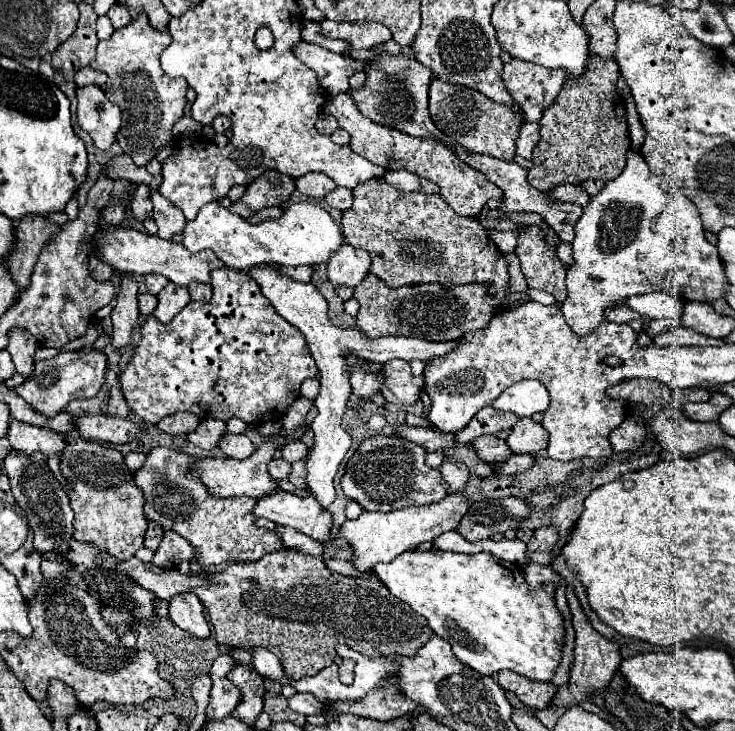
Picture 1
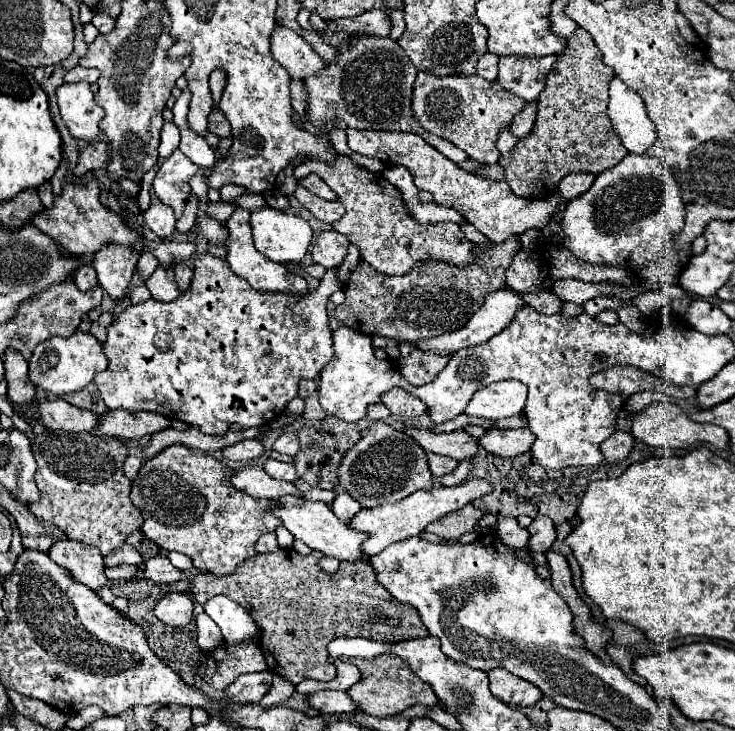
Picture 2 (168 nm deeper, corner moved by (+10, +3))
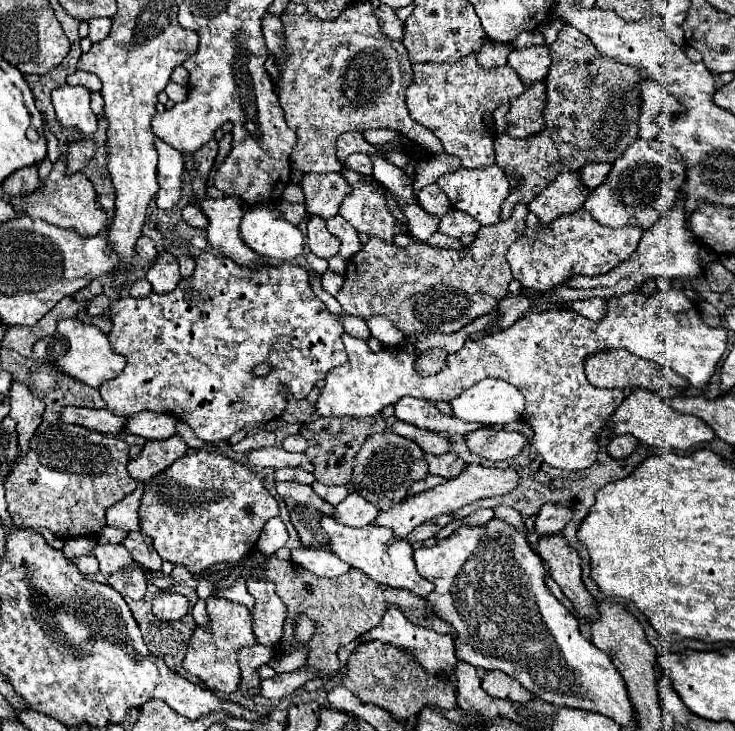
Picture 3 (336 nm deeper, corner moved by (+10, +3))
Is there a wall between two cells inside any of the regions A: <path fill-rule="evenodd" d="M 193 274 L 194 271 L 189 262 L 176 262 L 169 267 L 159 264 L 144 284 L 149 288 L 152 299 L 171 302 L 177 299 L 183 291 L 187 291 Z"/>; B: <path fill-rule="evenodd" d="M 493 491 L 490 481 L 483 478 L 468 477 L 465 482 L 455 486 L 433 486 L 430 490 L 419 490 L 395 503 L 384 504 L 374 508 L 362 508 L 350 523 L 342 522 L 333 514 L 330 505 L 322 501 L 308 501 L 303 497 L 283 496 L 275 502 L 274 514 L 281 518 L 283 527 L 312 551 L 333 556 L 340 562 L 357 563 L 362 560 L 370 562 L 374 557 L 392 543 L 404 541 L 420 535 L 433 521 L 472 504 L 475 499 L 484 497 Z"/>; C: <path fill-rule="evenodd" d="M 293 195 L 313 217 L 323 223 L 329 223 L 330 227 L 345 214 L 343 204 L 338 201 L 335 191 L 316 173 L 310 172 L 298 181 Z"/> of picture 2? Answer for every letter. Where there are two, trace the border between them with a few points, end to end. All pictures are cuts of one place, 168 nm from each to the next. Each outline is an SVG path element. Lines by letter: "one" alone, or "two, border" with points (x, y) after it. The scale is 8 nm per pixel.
A: two, border (173, 265), (174, 281), (181, 292)
B: two, border (348, 523), (352, 528), (364, 531), (369, 535), (360, 545), (360, 548), (370, 557)
C: two, border (298, 184), (326, 200), (337, 200)

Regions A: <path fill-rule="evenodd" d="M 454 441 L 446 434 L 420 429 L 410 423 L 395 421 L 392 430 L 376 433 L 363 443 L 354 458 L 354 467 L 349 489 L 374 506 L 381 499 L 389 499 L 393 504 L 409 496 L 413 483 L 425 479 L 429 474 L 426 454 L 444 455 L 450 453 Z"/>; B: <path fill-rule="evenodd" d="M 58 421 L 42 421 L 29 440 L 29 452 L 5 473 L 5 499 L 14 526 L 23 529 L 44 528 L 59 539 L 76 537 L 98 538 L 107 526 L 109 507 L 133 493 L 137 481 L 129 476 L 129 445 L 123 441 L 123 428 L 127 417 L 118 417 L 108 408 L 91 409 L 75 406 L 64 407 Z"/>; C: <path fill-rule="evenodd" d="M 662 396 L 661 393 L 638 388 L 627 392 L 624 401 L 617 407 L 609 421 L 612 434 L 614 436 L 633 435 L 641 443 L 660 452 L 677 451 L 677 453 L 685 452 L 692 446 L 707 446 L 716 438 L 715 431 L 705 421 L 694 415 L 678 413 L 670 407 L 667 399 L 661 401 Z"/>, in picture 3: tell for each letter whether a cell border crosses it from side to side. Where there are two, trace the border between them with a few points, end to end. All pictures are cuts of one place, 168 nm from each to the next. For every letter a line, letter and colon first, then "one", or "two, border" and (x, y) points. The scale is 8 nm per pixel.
A: two, border (391, 430), (412, 440), (425, 454)
B: two, border (59, 421), (79, 424), (99, 432), (121, 435)
C: one

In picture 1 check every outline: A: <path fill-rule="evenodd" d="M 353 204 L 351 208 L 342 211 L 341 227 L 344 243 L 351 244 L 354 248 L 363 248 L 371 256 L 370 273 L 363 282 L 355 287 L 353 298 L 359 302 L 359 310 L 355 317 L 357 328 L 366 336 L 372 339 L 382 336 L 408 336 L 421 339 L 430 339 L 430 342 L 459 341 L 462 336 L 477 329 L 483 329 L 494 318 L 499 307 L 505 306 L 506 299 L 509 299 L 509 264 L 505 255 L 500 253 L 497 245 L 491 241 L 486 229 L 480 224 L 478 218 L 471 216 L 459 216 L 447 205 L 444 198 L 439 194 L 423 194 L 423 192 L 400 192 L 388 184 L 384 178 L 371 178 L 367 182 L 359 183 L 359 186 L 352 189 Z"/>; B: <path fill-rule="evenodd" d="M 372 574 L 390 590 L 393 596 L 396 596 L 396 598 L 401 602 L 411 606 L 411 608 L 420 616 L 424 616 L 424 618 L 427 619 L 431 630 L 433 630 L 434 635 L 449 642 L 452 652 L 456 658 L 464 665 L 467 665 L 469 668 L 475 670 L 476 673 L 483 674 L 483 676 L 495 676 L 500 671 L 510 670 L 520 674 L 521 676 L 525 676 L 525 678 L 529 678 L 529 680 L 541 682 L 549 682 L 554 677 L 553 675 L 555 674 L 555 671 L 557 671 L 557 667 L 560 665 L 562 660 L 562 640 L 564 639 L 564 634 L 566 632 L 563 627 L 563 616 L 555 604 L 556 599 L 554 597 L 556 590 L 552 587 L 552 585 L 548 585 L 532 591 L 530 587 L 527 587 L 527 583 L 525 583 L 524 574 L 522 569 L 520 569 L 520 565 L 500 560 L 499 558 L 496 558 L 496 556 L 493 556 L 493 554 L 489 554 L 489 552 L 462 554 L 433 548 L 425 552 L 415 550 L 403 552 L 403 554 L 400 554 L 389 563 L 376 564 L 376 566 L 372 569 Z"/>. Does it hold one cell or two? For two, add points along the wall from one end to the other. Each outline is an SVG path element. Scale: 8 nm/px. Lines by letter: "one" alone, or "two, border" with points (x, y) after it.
A: two, border (370, 273), (374, 273), (390, 287), (434, 282), (445, 286), (481, 283), (500, 306)
B: one

